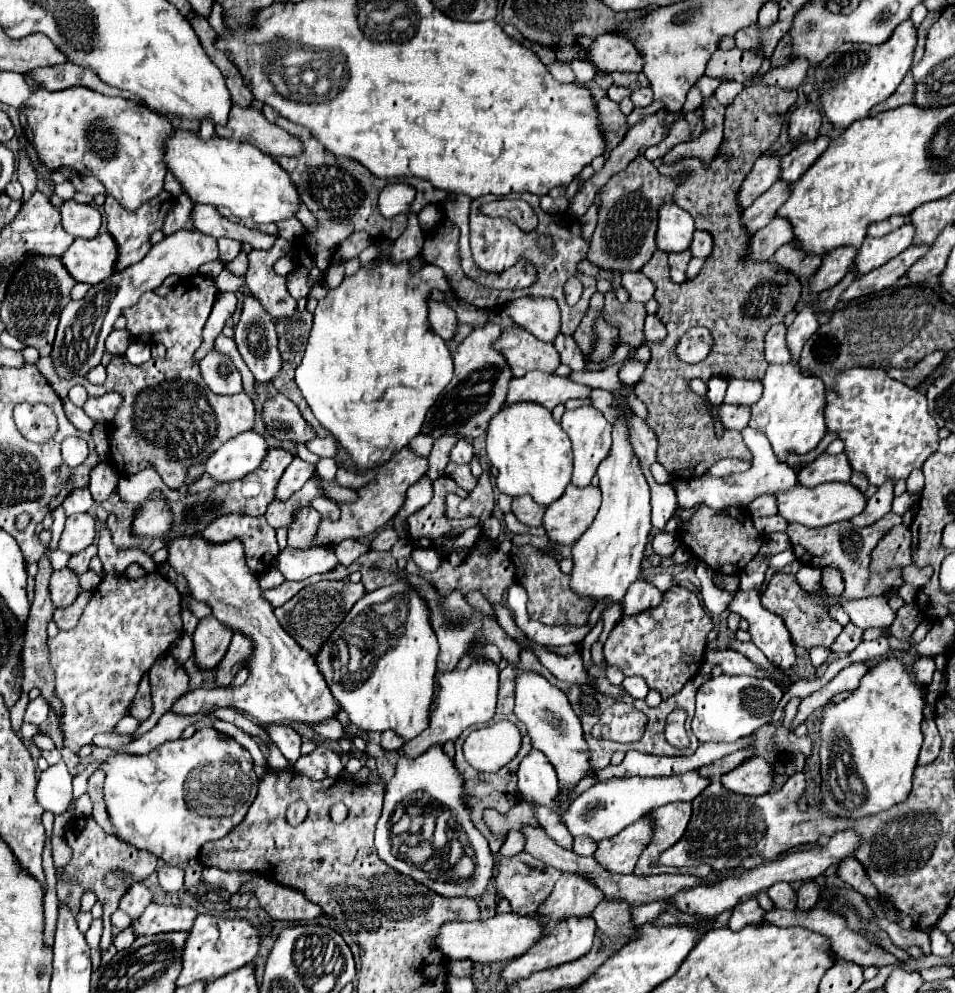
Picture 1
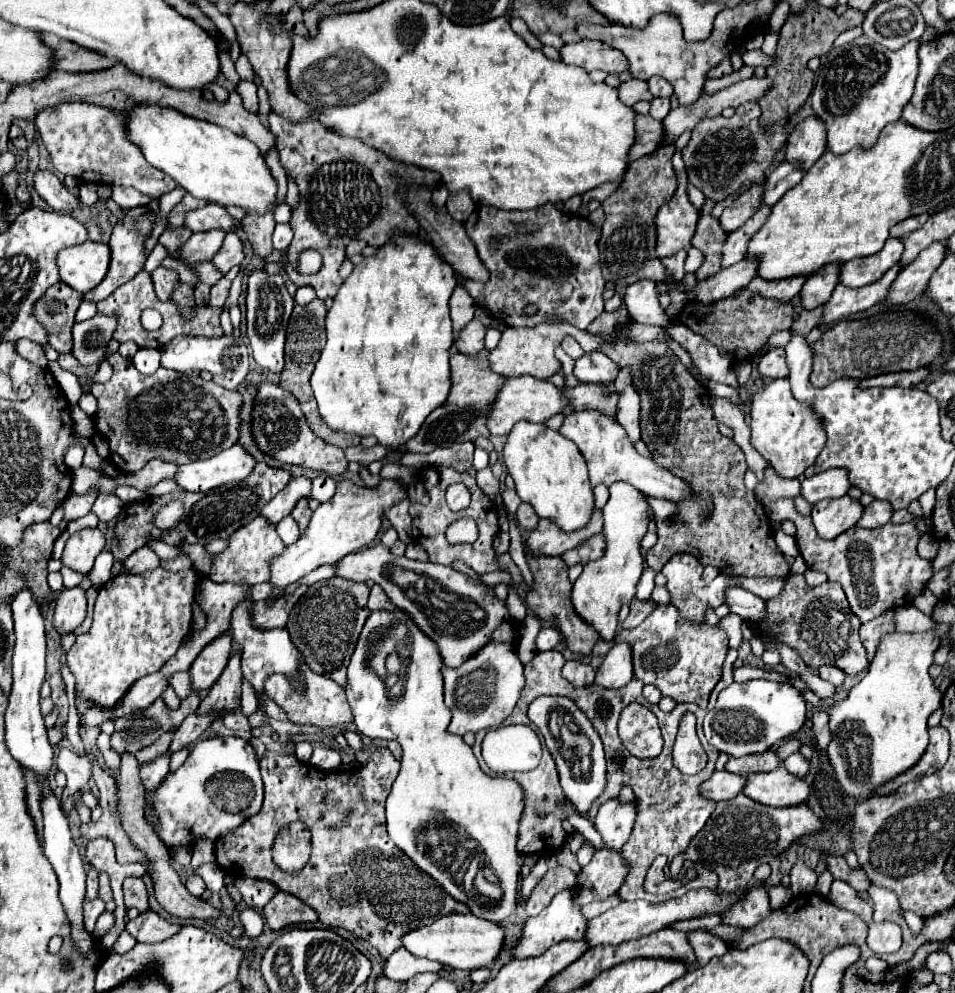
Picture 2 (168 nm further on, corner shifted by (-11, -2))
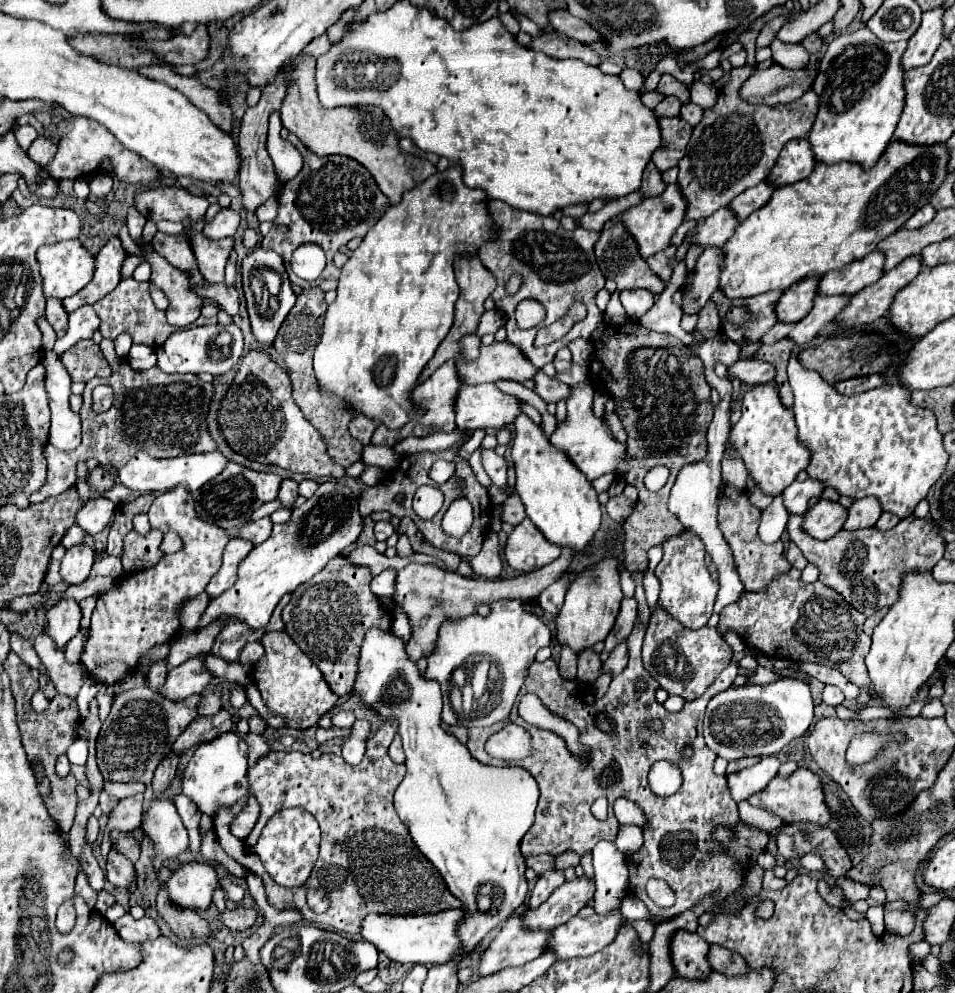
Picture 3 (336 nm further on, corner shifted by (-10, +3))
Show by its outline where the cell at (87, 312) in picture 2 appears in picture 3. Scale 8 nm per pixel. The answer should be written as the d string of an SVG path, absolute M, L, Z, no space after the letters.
M85 304L85 306L77 308L75 312L69 314L69 330L67 330L67 334L65 334L63 338L59 338L59 340L55 342L53 350L55 350L57 354L69 350L69 348L71 348L73 344L77 344L79 340L91 338L97 328L99 328L97 314L95 314L95 310L93 310L89 304Z

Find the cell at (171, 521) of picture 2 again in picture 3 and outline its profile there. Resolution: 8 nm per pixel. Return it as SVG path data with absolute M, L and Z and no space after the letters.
M173 488L155 498L149 508L151 528L161 532L177 532L183 540L183 550L165 556L155 566L139 572L129 572L111 590L97 598L97 608L91 618L89 638L81 652L81 664L99 682L113 686L135 670L139 660L157 644L167 644L181 628L179 614L185 600L199 596L211 576L221 568L221 556L229 542L223 528L205 524L193 506L193 498L185 488Z

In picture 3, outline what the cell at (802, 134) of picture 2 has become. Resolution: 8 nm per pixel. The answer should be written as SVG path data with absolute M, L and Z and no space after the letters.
M797 138L797 140L791 140L789 144L785 144L785 148L781 150L781 156L777 158L777 162L767 178L769 178L769 182L773 182L777 186L793 184L797 180L807 178L811 174L813 166L815 166L815 160L813 160L813 148L811 148L809 140Z

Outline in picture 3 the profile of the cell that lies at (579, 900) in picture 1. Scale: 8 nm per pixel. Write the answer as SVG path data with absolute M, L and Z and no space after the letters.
M521 914L509 916L497 938L483 952L479 976L495 974L507 966L521 966L547 950L551 930L527 930Z

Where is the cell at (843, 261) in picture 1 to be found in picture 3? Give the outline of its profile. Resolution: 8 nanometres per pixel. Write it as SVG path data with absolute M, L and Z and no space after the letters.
M807 276L783 292L777 302L777 316L785 322L799 322L813 308L819 276Z

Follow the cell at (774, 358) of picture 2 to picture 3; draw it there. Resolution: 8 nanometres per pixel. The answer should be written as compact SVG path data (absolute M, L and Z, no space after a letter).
M737 360L733 366L729 366L727 378L739 378L741 382L755 386L755 384L767 384L775 378L775 366L765 360Z

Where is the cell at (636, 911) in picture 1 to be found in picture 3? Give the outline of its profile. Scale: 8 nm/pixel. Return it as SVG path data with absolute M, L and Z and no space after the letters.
M621 910L609 914L593 914L589 918L575 916L573 920L553 928L549 950L557 954L557 960L575 956L593 956L595 952L609 946L619 930L627 924Z

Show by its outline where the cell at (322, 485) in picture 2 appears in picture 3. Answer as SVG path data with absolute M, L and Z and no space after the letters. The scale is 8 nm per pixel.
M305 478L299 482L299 494L305 496L305 498L311 498L319 488L319 482L317 480L311 480L311 478Z

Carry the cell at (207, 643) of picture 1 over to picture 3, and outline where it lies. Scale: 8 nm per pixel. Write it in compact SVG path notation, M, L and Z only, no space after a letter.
M199 654L185 664L171 668L167 672L165 684L159 688L159 692L169 700L183 700L191 694L201 694L213 680L213 674L205 668L205 658L211 654Z

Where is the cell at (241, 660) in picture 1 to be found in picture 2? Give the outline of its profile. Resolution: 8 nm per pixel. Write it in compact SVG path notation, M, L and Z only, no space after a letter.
M238 651L236 655L230 657L228 667L220 675L220 679L214 683L214 689L210 689L208 695L202 699L198 713L210 713L210 709L226 709L226 713L222 713L222 717L218 717L218 719L224 719L228 713L238 711L240 709L240 685L242 685L242 673L240 673L240 651Z

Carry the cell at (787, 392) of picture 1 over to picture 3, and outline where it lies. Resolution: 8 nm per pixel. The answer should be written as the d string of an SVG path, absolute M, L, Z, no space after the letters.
M771 384L751 386L743 396L743 416L731 430L731 444L739 450L749 474L765 494L777 496L793 484L797 472L809 466L809 448L799 442L795 416L781 402L779 390Z

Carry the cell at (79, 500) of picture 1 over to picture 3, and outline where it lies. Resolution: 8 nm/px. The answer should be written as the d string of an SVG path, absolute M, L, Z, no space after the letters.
M74 524L66 531L61 543L66 549L71 548L71 546L81 543L85 535L86 532L78 525Z

